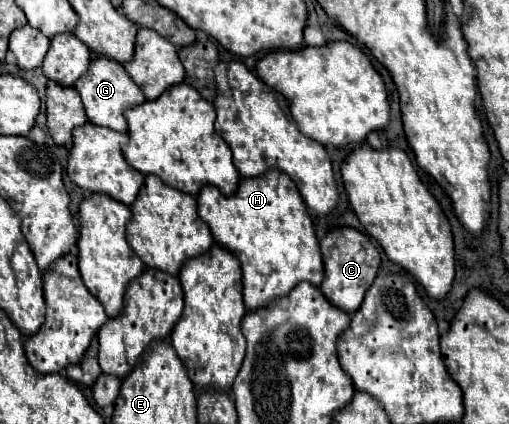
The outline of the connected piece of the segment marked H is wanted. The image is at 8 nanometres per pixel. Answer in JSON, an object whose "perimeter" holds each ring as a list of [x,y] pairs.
{"perimeter":[[[272,168],[254,178],[240,178],[232,196],[222,196],[216,186],[204,186],[198,194],[198,216],[210,226],[214,240],[238,256],[248,310],[268,306],[302,280],[320,286],[324,266],[312,216],[296,184],[284,172]]]}

